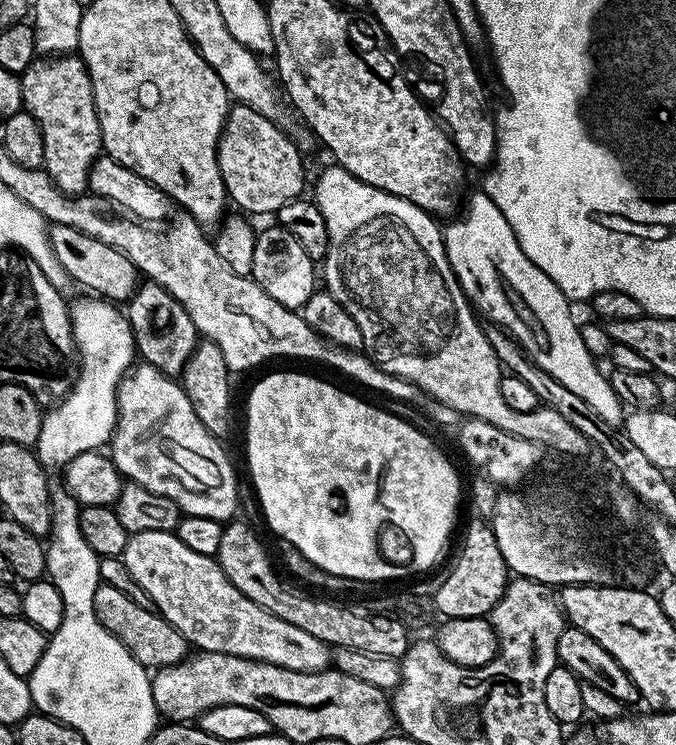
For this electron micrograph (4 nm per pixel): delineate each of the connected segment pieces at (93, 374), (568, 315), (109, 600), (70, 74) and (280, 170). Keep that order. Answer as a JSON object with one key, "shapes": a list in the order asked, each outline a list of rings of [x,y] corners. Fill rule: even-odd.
{"shapes":[[[[84,294],[81,300],[75,301],[73,299],[71,301],[72,336],[76,340],[80,375],[77,376],[72,391],[59,404],[47,409],[40,436],[36,439],[34,445],[36,455],[49,469],[63,469],[71,460],[78,458],[83,452],[95,452],[103,449],[111,441],[112,432],[116,429],[116,414],[118,411],[116,392],[138,356],[134,334],[132,333],[132,327],[128,324],[127,315],[121,309],[119,312],[116,308],[119,307],[115,303],[97,298],[92,294]]],[[[476,190],[468,200],[464,217],[455,220],[443,229],[444,249],[473,309],[515,338],[537,366],[546,370],[550,378],[562,382],[566,390],[578,394],[601,416],[602,422],[619,429],[626,419],[625,405],[614,394],[611,379],[600,373],[597,357],[586,350],[580,324],[572,317],[573,305],[551,278],[526,258],[502,210],[494,206],[486,193]]],[[[101,582],[98,590],[94,590],[94,614],[98,614],[98,622],[102,622],[102,626],[114,634],[114,638],[118,638],[126,650],[130,650],[130,654],[143,668],[169,668],[182,663],[189,655],[188,639],[166,617],[157,611],[142,610],[142,606],[137,606],[114,586]]],[[[79,55],[49,56],[37,58],[24,72],[19,73],[23,111],[29,112],[38,122],[42,130],[42,146],[44,147],[43,169],[48,177],[68,196],[82,196],[88,192],[90,166],[102,155],[100,143],[100,123],[98,110],[94,102],[94,90],[90,82],[88,67]]],[[[233,103],[229,107],[216,153],[228,200],[236,203],[241,213],[275,214],[282,206],[305,195],[304,164],[295,142],[284,130],[270,118],[262,118],[258,110],[250,110],[250,106]]]]}

